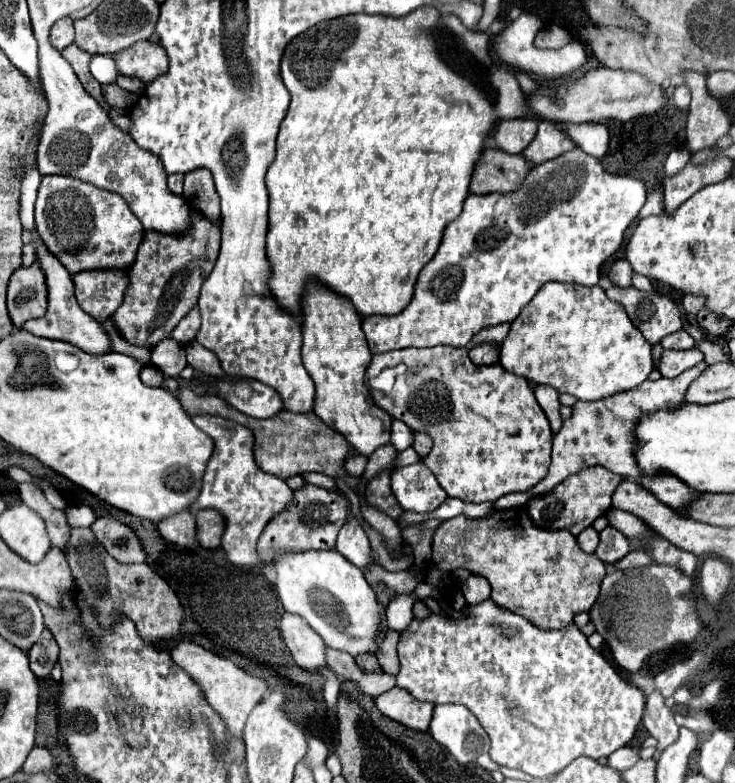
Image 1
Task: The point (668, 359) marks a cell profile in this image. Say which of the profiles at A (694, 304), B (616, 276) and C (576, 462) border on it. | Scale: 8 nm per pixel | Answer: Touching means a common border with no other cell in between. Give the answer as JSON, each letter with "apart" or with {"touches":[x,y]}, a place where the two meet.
{"A":"apart","B":"apart","C":{"touches":[683,371]}}

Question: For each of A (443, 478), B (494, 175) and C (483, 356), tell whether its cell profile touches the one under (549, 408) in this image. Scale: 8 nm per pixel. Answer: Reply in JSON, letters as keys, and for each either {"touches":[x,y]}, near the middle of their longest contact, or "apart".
{"A":{"touches":[543,411]},"B":"apart","C":"apart"}

